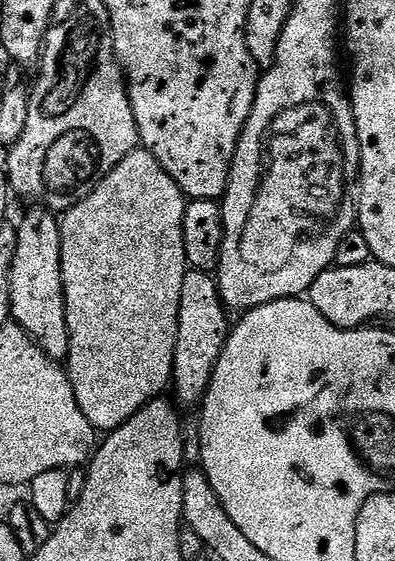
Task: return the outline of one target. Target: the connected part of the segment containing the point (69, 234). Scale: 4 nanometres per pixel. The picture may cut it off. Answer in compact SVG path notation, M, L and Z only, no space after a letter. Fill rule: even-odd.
M143 150L131 152L118 166L99 181L65 216L60 220L60 237L62 238L62 282L66 294L66 326L70 334L70 350L66 361L66 371L74 386L74 394L78 398L78 406L82 406L82 414L91 422L92 427L107 434L113 428L121 428L138 410L145 408L150 401L157 399L164 387L172 384L172 367L174 366L174 350L178 342L178 310L182 302L182 282L184 275L190 271L186 258L186 246L182 238L182 222L186 197L184 191L176 185L174 178L166 174L166 170L150 153Z

